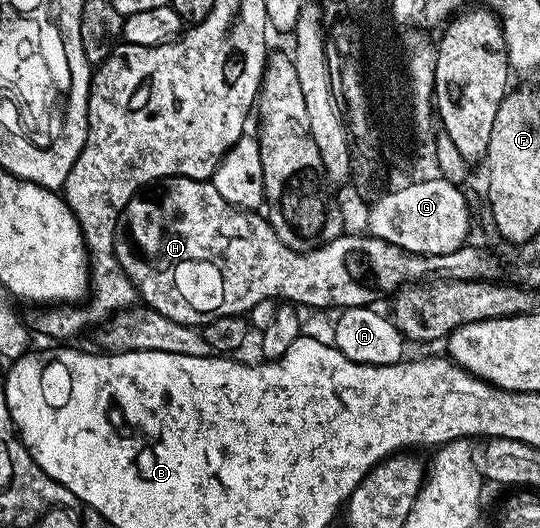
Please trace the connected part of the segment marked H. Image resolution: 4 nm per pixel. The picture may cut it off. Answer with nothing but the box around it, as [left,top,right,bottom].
[115,177,503,327]

